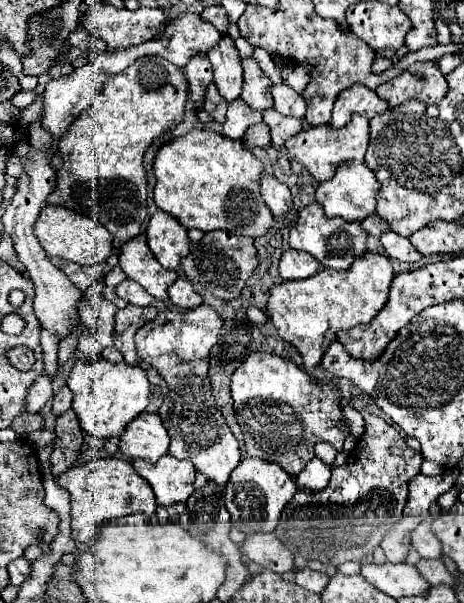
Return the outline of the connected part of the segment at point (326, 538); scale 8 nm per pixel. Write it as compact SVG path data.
M364 412L364 420L366 420L366 432L352 448L348 456L348 464L332 468L332 478L328 486L318 492L298 490L284 508L284 514L274 534L296 556L304 556L306 560L318 560L336 566L348 560L364 560L382 542L382 536L392 528L392 524L396 524L402 518L402 510L408 500L408 482L420 474L420 466L424 458L422 454L412 450L398 434L398 430L384 418L372 412Z

